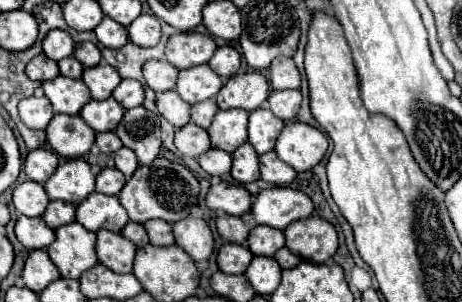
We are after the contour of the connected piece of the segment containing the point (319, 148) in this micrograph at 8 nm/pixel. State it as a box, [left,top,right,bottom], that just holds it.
[276,121,330,173]

